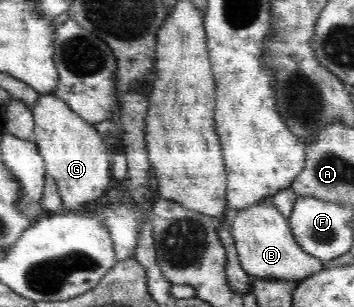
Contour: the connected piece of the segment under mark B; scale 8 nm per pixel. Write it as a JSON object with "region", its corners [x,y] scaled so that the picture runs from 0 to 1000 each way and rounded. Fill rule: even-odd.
{"region":[[[757,645],[740,651],[734,664],[667,687],[667,710],[655,717],[647,749],[655,759],[684,873],[709,902],[757,912],[782,906],[845,922],[912,876],[915,853],[893,834],[873,831],[842,798],[816,720]]]}

